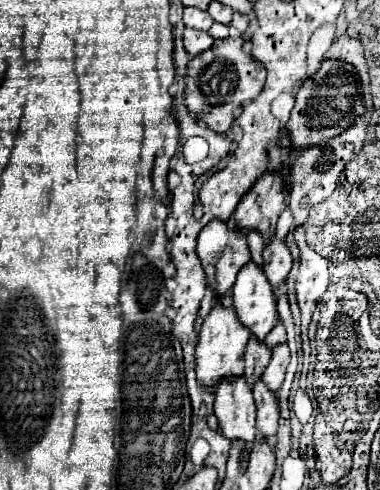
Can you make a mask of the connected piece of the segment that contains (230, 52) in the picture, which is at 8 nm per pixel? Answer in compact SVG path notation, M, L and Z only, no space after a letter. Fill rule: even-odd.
M242 38L214 40L212 48L194 56L188 68L190 70L186 76L186 102L184 104L192 116L196 116L198 120L204 120L216 132L226 132L232 126L236 112L242 108L242 104L258 96L266 82L266 68L262 68L262 64L258 64L250 54L244 52ZM214 62L218 62L218 72L204 74L206 70L212 68Z

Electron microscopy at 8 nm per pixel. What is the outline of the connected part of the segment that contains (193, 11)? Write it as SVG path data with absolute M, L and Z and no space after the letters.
M192 6L184 8L184 24L188 28L198 28L198 30L208 30L212 26L212 16L206 10L198 10Z

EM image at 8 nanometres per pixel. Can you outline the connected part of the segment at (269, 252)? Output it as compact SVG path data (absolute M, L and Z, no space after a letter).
M274 236L264 248L264 272L270 278L272 288L276 288L282 280L286 280L292 266L292 254L286 242Z

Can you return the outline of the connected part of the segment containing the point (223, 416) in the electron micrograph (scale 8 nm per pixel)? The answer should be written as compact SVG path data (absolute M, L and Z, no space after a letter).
M226 376L216 386L214 414L220 430L228 440L240 438L246 442L246 454L256 438L256 404L252 388L244 376Z

